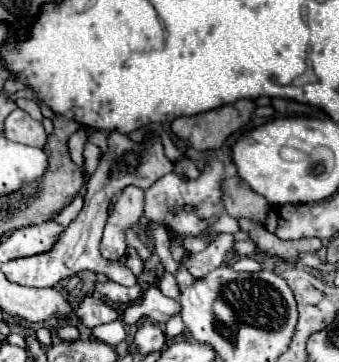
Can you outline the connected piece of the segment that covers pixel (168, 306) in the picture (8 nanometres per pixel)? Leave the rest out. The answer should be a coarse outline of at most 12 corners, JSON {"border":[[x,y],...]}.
{"border":[[158,288],[122,312],[126,324],[148,316],[166,324],[182,312],[180,300],[166,298]]}

